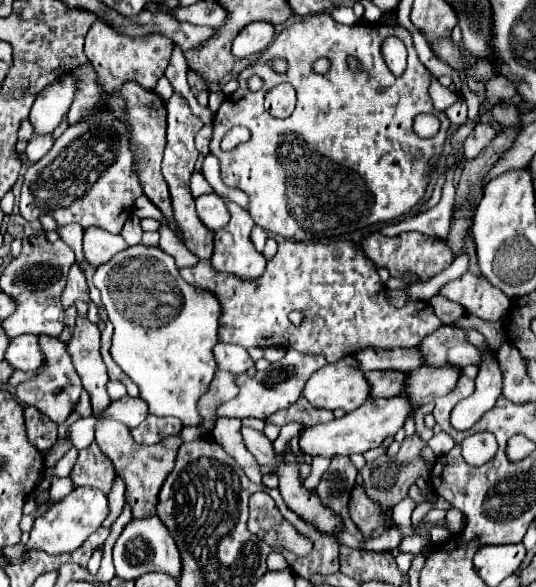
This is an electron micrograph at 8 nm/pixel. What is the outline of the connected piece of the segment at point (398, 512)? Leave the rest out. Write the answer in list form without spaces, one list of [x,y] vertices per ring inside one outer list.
[[[407,495],[401,503],[397,503],[393,507],[393,523],[395,525],[401,525],[403,529],[403,537],[409,537],[409,529],[411,529],[411,513],[415,509],[415,501]]]

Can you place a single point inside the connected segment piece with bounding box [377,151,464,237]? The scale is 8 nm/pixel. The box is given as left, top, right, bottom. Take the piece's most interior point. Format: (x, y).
(435, 221)

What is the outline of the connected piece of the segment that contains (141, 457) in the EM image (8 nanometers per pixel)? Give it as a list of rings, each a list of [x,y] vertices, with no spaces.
[[[99,419],[97,421],[97,431],[95,431],[95,441],[101,447],[101,451],[111,459],[115,467],[115,475],[123,479],[125,483],[125,499],[129,501],[133,519],[147,519],[155,515],[155,505],[157,505],[157,495],[161,491],[161,485],[165,477],[171,473],[177,457],[177,449],[181,447],[181,437],[167,437],[165,441],[157,445],[139,445],[133,441],[129,429],[113,419]]]

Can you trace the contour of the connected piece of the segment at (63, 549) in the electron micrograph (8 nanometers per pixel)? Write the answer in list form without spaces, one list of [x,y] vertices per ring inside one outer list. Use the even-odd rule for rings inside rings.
[[[81,487],[73,489],[61,503],[53,505],[47,513],[37,517],[31,537],[27,541],[27,549],[41,549],[49,555],[59,555],[59,553],[71,553],[81,543],[101,527],[103,519],[107,517],[109,507],[107,507],[107,497],[93,487]]]

